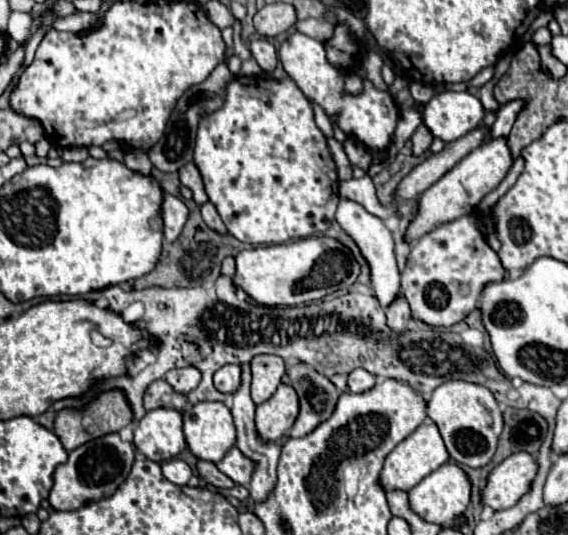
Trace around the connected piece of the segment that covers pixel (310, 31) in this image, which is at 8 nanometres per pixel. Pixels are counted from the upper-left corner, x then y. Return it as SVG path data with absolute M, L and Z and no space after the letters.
M306 18L306 20L296 20L294 28L300 32L300 34L306 34L314 40L328 40L332 36L332 30L334 30L334 22L326 20L326 18Z

